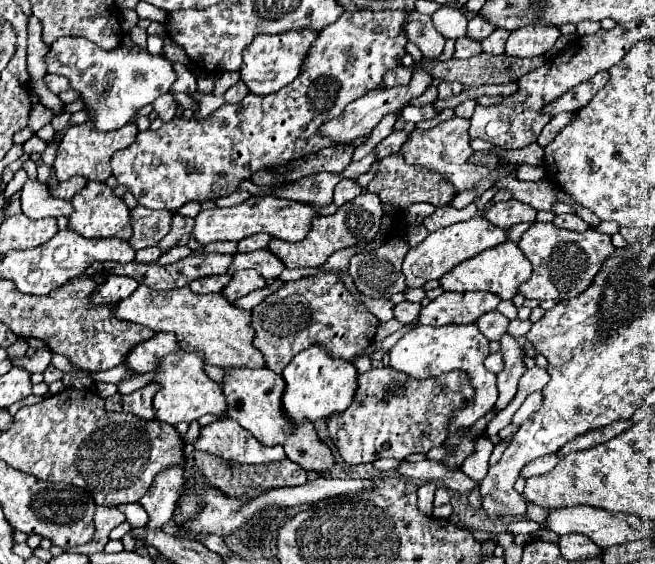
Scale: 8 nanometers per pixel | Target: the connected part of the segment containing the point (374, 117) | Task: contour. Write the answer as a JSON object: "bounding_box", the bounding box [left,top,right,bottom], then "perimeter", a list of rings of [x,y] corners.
{"bounding_box":[318,70,432,144],"perimeter":[[[418,70],[412,74],[412,82],[408,86],[402,86],[402,88],[378,88],[378,90],[370,90],[370,94],[354,100],[352,104],[346,106],[346,110],[334,118],[334,120],[328,120],[324,122],[320,128],[318,128],[318,134],[330,138],[332,144],[352,144],[356,138],[364,138],[364,136],[370,136],[372,130],[376,128],[376,124],[388,116],[388,114],[398,114],[400,108],[404,108],[412,98],[416,98],[418,94],[422,94],[422,90],[426,90],[430,86],[432,78],[424,72],[424,70]]]}

